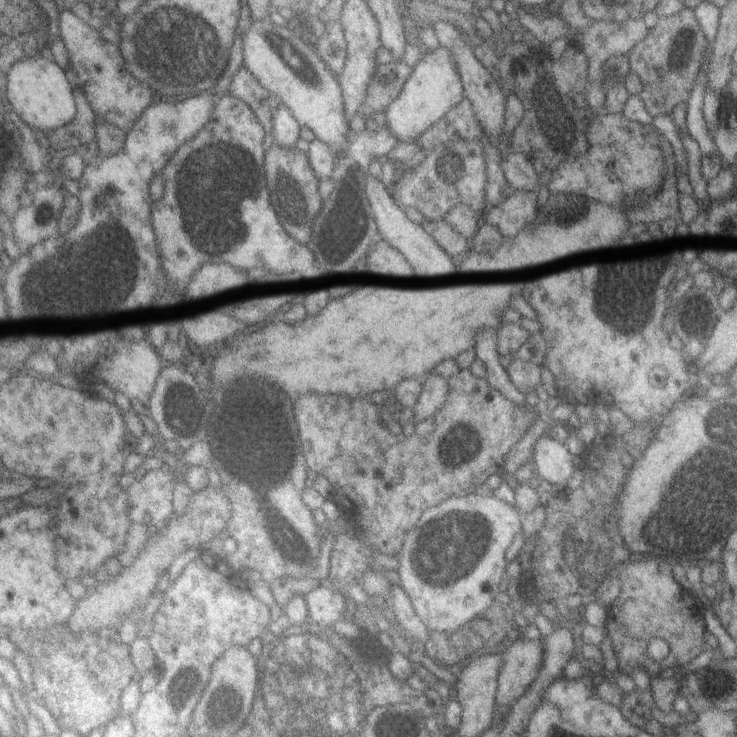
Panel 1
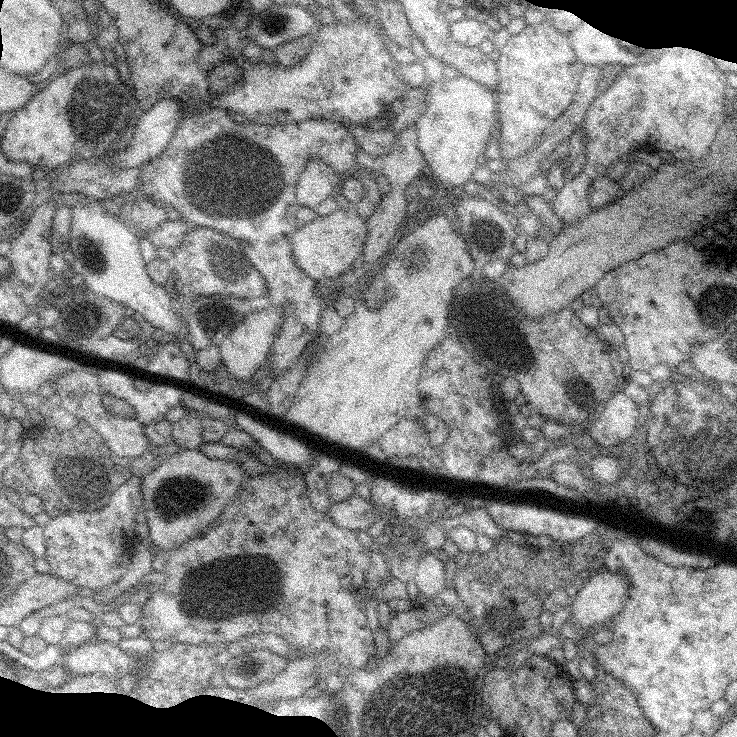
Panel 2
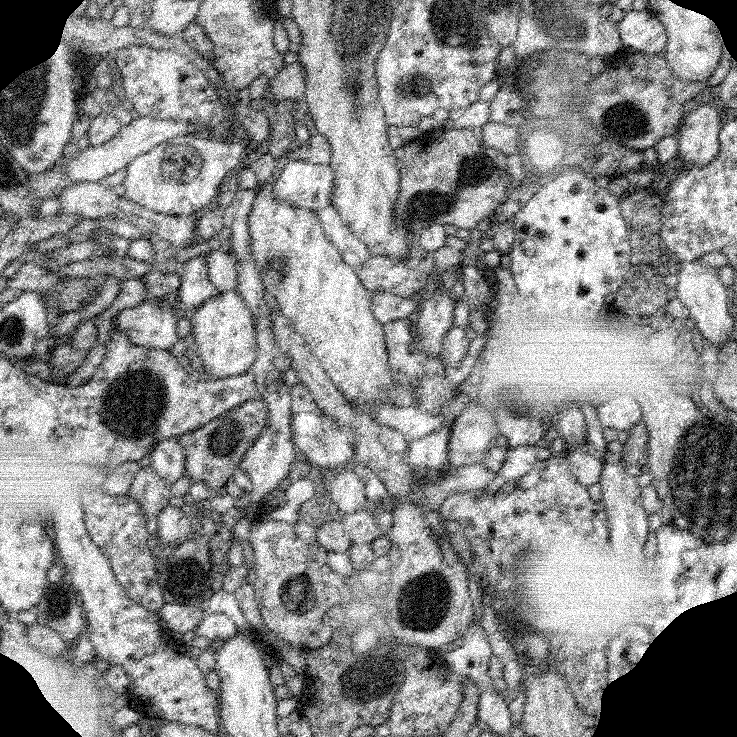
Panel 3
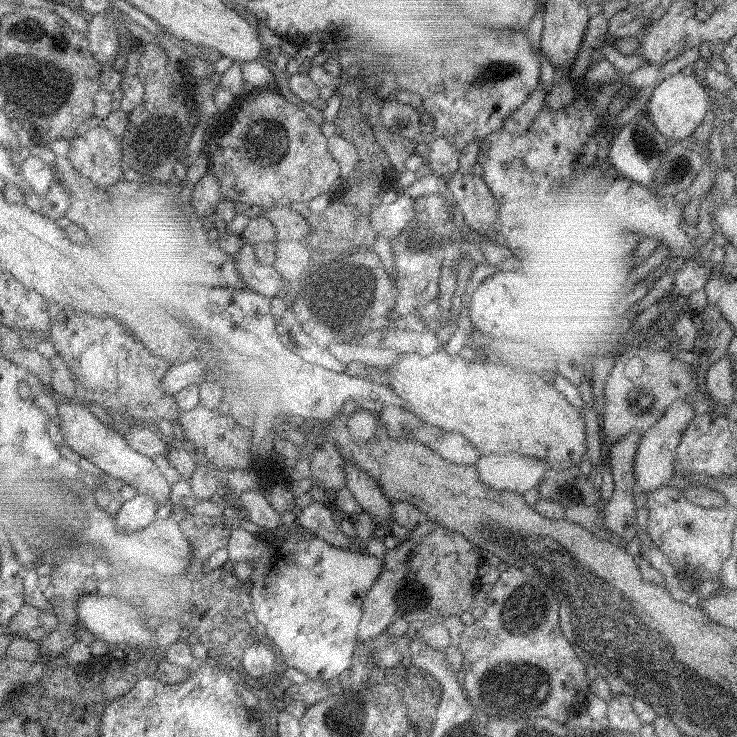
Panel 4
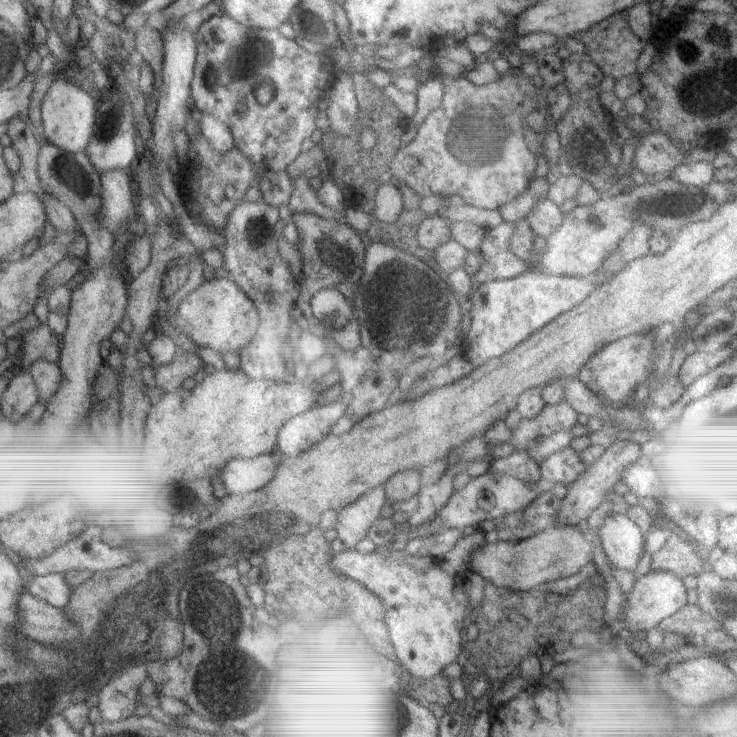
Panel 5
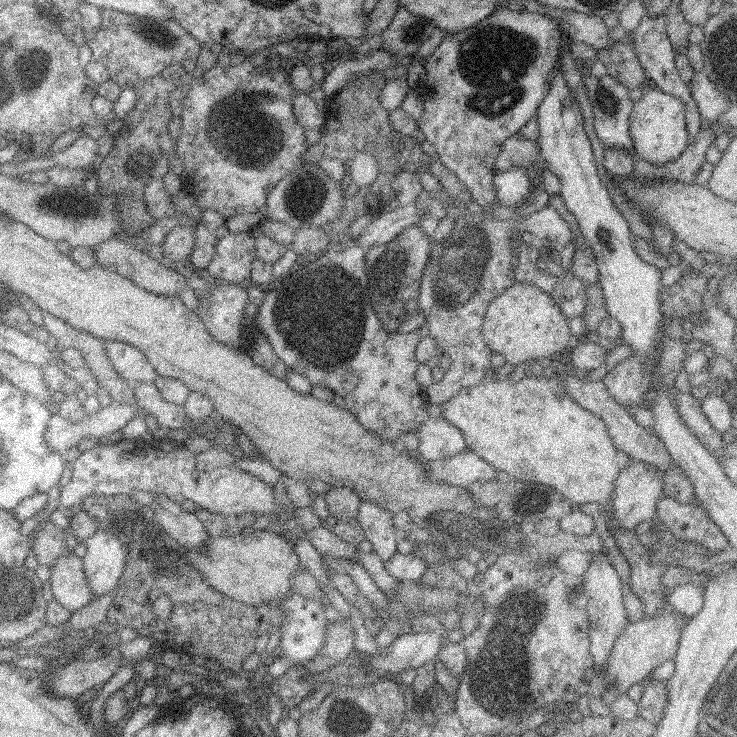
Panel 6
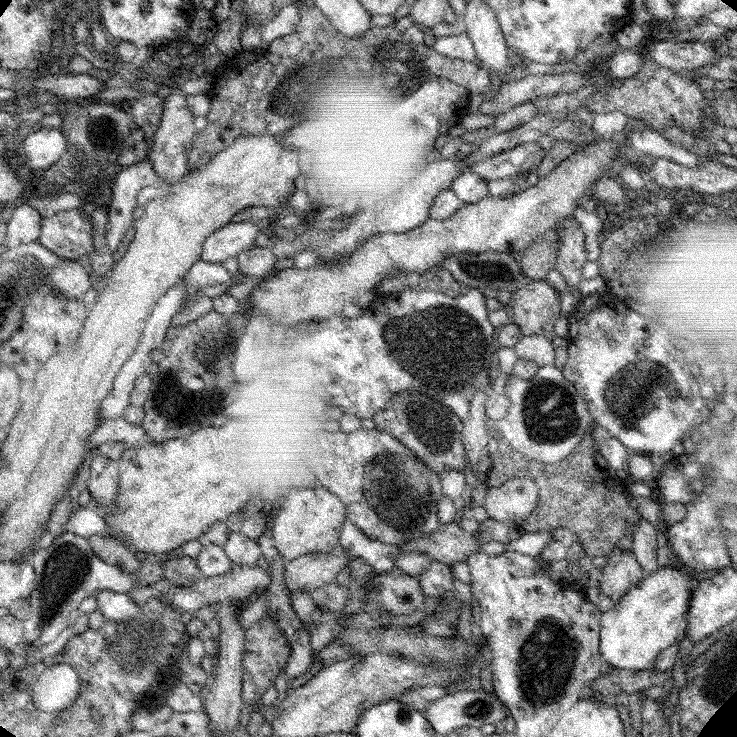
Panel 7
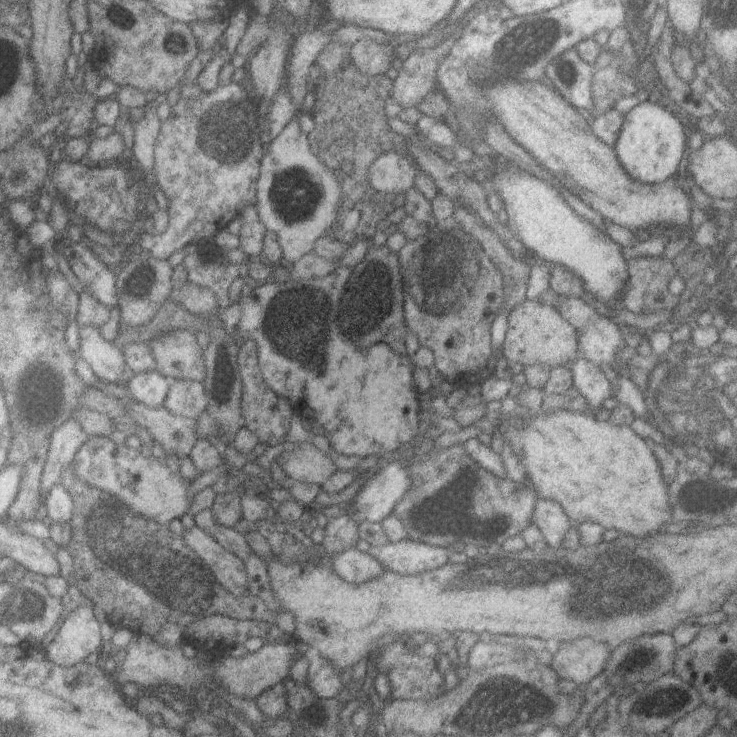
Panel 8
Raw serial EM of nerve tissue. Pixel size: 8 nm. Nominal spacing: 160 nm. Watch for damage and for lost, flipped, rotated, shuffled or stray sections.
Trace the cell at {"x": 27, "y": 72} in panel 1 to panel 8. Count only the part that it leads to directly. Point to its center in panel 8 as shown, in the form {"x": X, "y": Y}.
{"x": 651, "y": 144}

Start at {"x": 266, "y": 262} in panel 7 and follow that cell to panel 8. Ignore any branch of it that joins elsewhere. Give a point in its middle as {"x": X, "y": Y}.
{"x": 341, "y": 534}

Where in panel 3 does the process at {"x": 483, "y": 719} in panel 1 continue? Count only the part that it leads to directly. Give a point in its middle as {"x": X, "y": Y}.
{"x": 698, "y": 142}

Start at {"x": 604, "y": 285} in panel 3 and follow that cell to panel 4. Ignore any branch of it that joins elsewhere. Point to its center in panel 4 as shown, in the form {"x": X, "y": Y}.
{"x": 310, "y": 595}

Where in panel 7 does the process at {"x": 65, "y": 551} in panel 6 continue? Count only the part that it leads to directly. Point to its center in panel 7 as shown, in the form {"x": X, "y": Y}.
{"x": 427, "y": 12}

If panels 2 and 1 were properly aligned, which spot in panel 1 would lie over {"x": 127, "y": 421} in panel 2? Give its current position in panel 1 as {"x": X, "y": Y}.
{"x": 502, "y": 166}

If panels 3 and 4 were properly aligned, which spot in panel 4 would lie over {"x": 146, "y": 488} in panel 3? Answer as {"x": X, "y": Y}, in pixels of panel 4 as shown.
{"x": 457, "y": 132}

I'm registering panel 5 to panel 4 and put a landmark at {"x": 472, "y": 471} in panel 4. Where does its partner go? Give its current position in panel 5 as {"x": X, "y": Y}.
{"x": 264, "y": 471}

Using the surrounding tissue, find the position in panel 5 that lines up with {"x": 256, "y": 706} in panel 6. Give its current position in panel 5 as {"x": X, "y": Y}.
{"x": 480, "y": 706}

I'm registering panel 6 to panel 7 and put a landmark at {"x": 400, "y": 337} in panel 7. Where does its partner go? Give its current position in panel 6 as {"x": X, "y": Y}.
{"x": 325, "y": 361}

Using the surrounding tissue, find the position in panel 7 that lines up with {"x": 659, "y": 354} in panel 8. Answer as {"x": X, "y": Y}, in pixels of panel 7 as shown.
{"x": 214, "y": 615}

